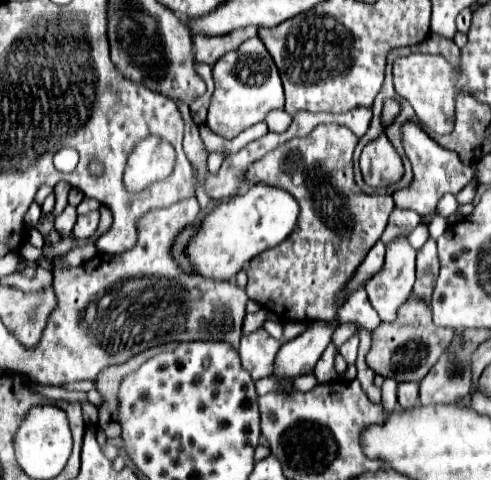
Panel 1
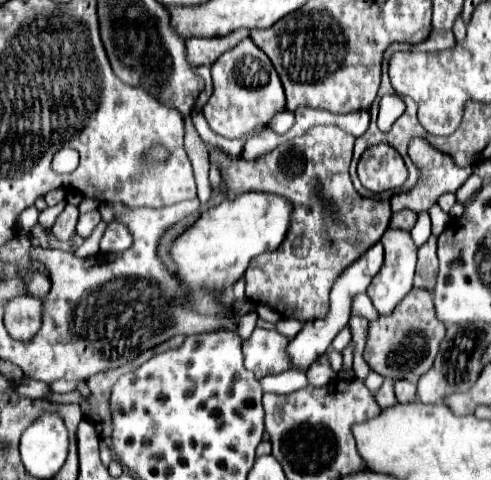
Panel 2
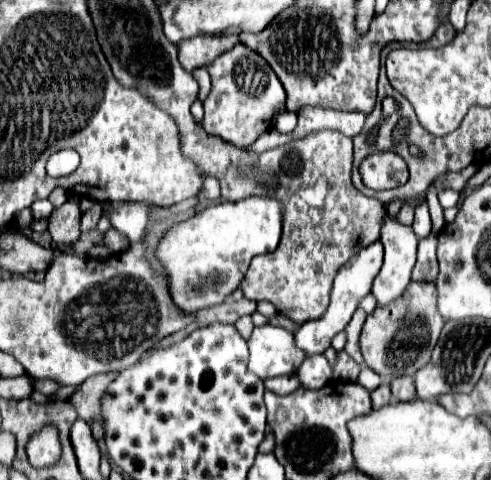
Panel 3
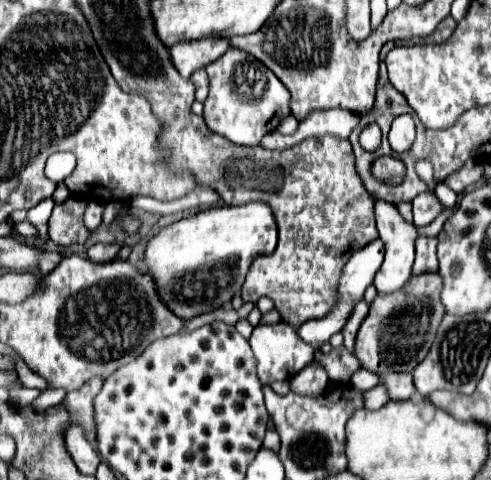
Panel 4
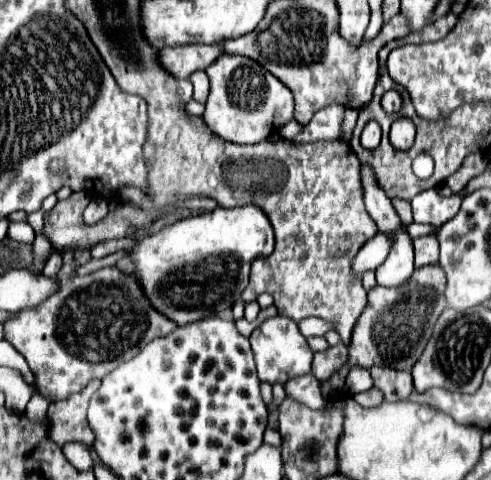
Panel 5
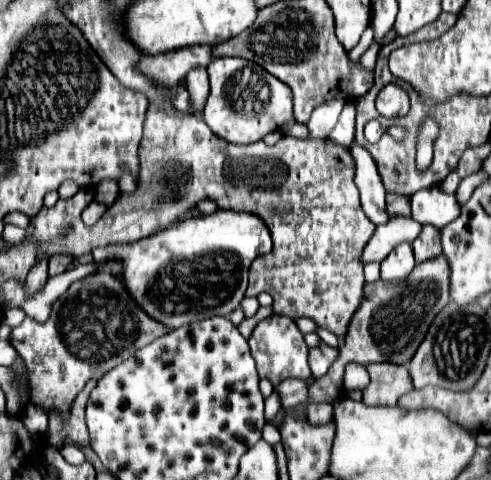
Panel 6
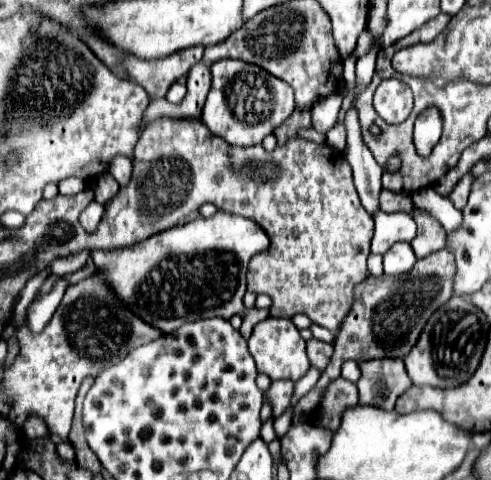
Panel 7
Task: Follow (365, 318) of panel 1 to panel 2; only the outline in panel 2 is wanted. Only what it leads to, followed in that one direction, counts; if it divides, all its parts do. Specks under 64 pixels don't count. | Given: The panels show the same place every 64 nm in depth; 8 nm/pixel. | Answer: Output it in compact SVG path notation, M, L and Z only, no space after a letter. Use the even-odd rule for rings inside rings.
M358 294L352 302L352 314L354 316L364 316L366 320L376 320L378 312L374 308L374 304L370 302L370 298L366 294Z

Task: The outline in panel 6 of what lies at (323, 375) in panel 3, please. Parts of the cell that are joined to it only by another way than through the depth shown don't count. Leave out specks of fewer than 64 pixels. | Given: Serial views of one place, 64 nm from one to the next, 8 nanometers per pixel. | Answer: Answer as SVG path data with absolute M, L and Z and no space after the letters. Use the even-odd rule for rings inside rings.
M294 378L282 380L274 388L274 392L280 396L280 404L282 404L284 412L288 412L294 406L298 406L298 404L302 404L302 402L308 400L308 386L306 386L304 380L294 380ZM310 404L306 414L308 414L308 420L310 420L312 424L324 424L324 422L332 420L334 410L332 410L330 404Z

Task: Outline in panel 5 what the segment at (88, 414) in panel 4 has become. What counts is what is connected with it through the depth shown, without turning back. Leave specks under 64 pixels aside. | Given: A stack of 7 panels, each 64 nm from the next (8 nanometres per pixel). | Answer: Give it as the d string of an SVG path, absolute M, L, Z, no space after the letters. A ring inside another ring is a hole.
M90 380L82 392L48 406L48 418L51 421L49 435L60 447L74 441L85 445L93 443L92 440L85 440L84 433L94 435L87 421L87 410L90 396L98 390L98 386L100 380Z

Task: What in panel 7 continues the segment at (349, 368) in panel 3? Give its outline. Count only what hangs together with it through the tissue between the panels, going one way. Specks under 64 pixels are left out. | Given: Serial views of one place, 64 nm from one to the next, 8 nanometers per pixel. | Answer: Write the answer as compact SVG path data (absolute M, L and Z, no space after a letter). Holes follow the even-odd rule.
M310 338L306 342L306 352L308 352L308 358L310 358L310 364L318 370L324 370L326 364L330 362L332 358L332 352L334 352L334 346L332 344L326 344L326 342L320 342L316 338Z

